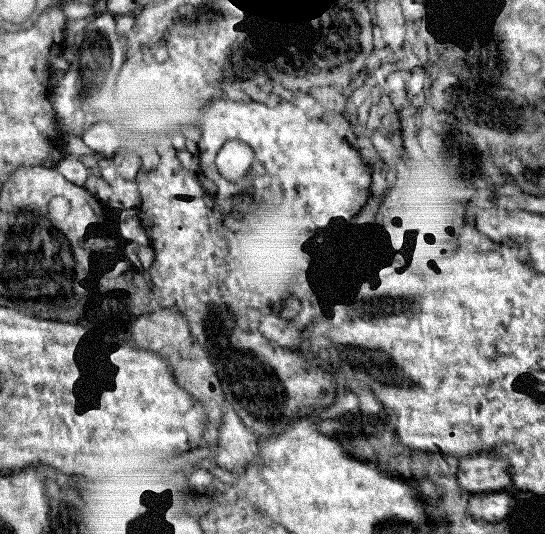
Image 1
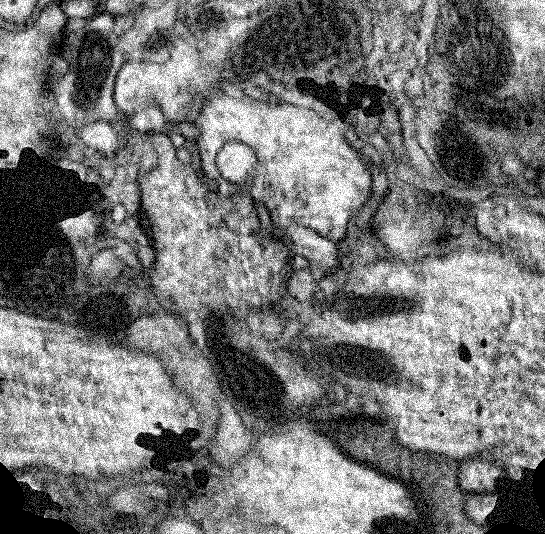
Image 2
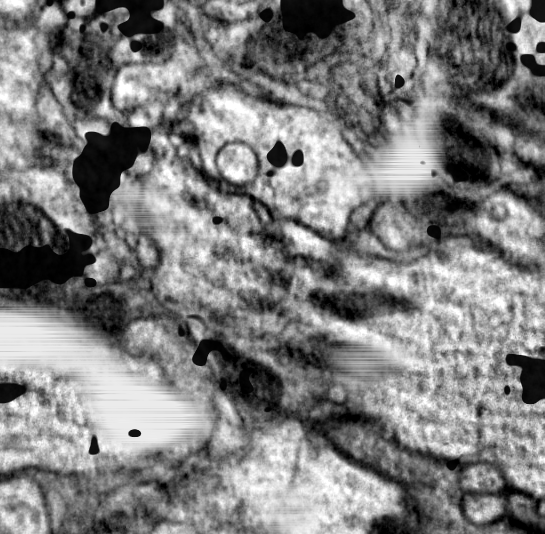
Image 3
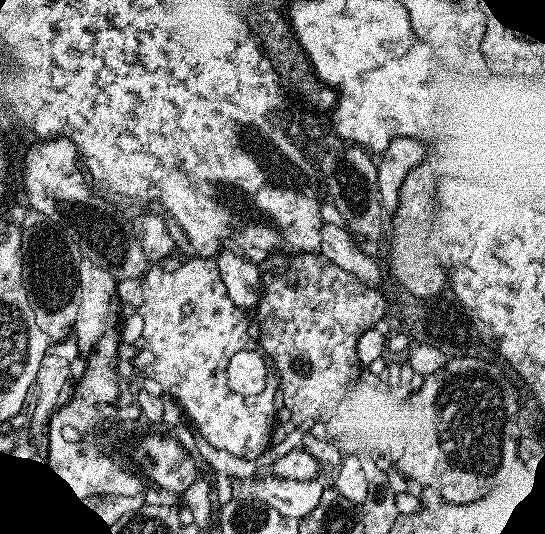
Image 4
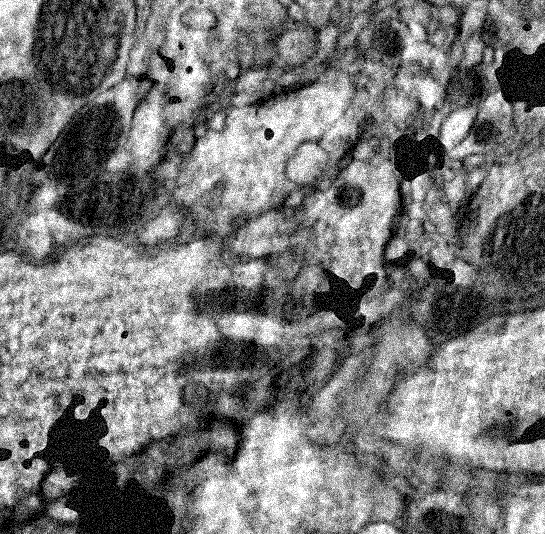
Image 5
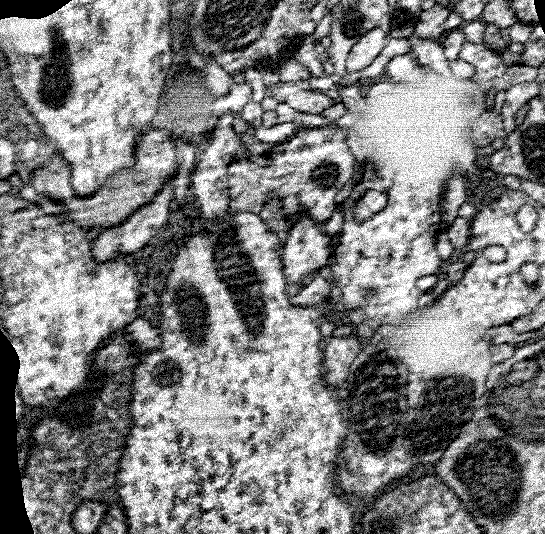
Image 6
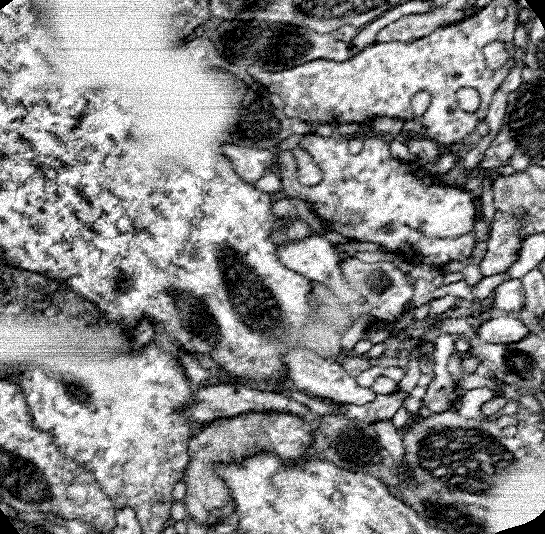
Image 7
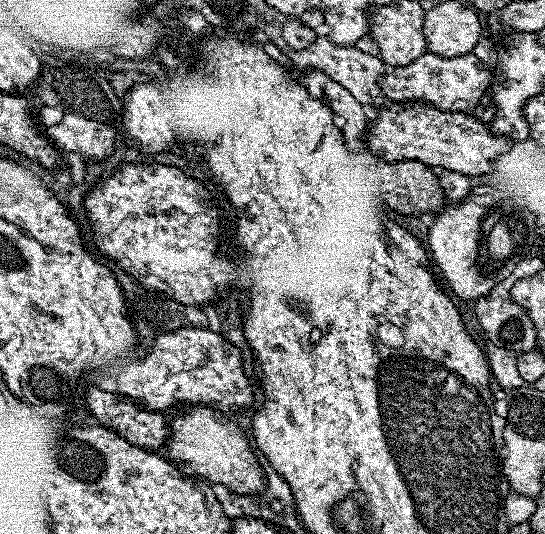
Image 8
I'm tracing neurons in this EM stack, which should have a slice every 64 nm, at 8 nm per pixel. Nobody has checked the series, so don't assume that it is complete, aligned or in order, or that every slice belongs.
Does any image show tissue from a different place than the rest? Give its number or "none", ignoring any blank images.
8

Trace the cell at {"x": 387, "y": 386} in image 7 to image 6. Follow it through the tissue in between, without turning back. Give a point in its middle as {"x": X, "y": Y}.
{"x": 252, "y": 113}

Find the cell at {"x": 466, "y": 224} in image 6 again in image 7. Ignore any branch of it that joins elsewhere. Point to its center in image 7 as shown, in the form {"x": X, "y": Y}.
{"x": 425, "y": 150}

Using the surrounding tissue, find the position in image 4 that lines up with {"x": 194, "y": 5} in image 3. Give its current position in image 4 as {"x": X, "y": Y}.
{"x": 198, "y": 530}

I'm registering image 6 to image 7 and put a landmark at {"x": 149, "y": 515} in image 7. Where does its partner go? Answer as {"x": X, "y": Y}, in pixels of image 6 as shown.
{"x": 2, "y": 209}

